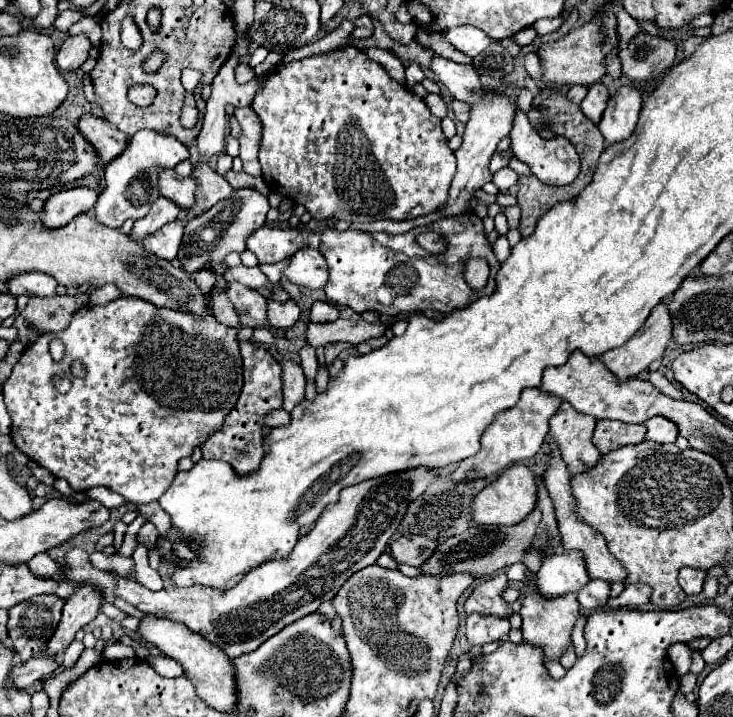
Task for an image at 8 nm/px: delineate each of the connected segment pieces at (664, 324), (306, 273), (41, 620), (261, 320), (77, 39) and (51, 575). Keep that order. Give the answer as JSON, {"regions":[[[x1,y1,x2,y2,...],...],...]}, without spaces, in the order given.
{"regions":[[[661,303,657,305,657,309,653,309,645,325,625,345,603,353,599,361,617,377,617,381,625,381,639,375,649,367,649,363,659,359,669,341,669,311,665,311,665,303]],[[317,249,297,251,291,257,283,275,291,283,305,287,305,289,321,289,327,283,327,277,329,277,325,259,321,257,321,253]],[[37,595,9,609,9,637,23,661,45,653,47,641,61,619,63,603,55,595]],[[231,283,227,287,227,295,231,299,231,303,235,305,237,313,241,313,241,325,243,327,259,327,259,325,267,325,269,327,269,321,267,321,267,299,241,285,241,283]],[[75,35,75,37,69,37,57,51,57,65,59,69,63,71,75,71,79,69,87,57,89,57,89,51,91,51,91,41,87,35]],[[47,553,35,555,27,565,29,565,29,569,31,569,35,575,41,575,41,577,47,577,47,579,61,579,61,577,63,577,61,565,59,565,57,561,53,561]]]}

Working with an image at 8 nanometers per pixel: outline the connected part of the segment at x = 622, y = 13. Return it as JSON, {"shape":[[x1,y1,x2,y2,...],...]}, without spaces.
{"shape":[[613,5,613,13,615,13,615,17,617,17,617,33,619,33,619,37,623,39,623,41,629,41,629,39,633,39,641,29,639,29,639,25,633,21,633,17,623,9,623,5]]}

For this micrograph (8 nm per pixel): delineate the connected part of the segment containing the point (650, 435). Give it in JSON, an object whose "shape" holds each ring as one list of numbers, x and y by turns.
{"shape":[[651,417,645,421,645,427,647,427,647,437,649,441,655,441,655,443,675,443,677,435,679,435,679,429,673,421,669,421,667,417]]}

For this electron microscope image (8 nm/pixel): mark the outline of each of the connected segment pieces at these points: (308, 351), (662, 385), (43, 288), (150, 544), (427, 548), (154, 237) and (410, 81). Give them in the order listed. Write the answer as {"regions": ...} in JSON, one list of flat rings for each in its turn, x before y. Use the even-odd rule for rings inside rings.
{"regions":[[[305,345,305,347,299,351,299,355,301,355,301,367,303,367,303,371,305,371,305,377,307,377,307,379,313,379,315,373,317,373,317,369,319,369,317,355,315,355,315,347]],[[650,372,648,380,663,394,677,400,684,399,682,392,660,372]],[[19,273,5,281,11,295,39,295,39,297,51,297,55,295,57,281,49,277,47,273]],[[145,523,139,533,137,533,137,543,145,545,147,549,153,549,155,547,155,541,157,541,157,529,153,523]],[[411,535,411,537,399,537,391,545,391,555,399,563,407,563,413,567,421,567,437,549,439,541,429,539,425,535]],[[181,219,169,223,169,225,163,225,157,233,151,233,149,237,143,239,145,251,153,253,155,257,173,261,179,251,179,245,181,245,183,229,185,229,185,223]],[[409,63,409,65,407,65,407,81,405,81,407,87,413,87,413,85,421,83,423,77,425,77,425,75,423,75,423,71,421,71,421,67,419,67,417,63]]]}

